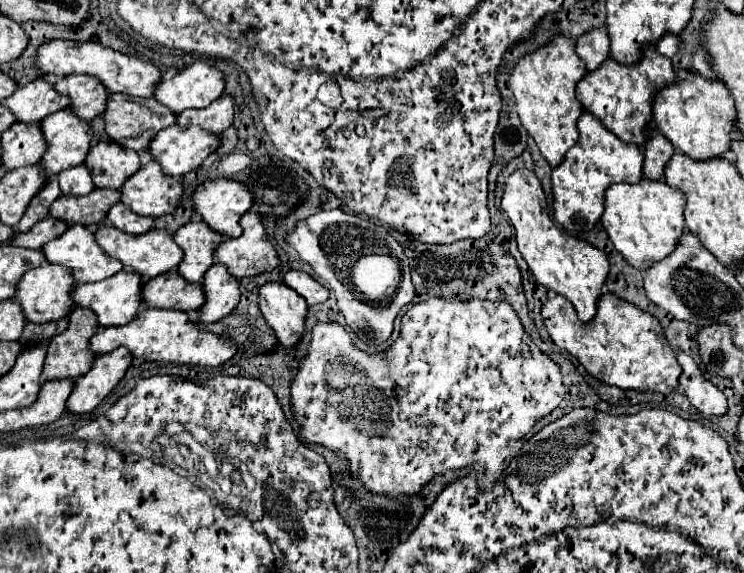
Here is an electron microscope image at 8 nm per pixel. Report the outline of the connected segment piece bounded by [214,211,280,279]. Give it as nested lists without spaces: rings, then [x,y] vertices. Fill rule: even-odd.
[[[248,211],[240,225],[244,233],[238,239],[226,239],[214,253],[214,261],[220,261],[236,277],[254,277],[264,271],[272,271],[280,265],[280,257],[268,241],[262,215]]]

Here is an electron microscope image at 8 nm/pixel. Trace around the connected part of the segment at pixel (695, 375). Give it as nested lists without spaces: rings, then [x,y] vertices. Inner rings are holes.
[[[678,351],[678,363],[682,367],[682,375],[680,375],[680,387],[684,391],[684,395],[690,399],[690,403],[706,415],[726,415],[728,407],[726,407],[726,397],[724,393],[714,387],[710,381],[704,379],[702,371],[698,369],[698,363],[688,357],[684,351]]]

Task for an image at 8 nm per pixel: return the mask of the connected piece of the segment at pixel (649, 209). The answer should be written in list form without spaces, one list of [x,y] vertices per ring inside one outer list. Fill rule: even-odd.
[[[644,177],[636,185],[616,183],[606,193],[606,211],[602,215],[602,225],[628,265],[646,271],[650,269],[650,265],[662,261],[676,249],[680,235],[684,233],[684,205],[684,193],[668,187],[662,179],[648,181]]]

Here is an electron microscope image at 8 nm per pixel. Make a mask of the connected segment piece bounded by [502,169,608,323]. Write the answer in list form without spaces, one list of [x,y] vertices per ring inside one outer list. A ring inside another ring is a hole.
[[[518,169],[508,177],[502,209],[506,211],[510,223],[516,229],[516,241],[522,257],[526,259],[536,281],[546,289],[566,297],[578,313],[578,319],[588,323],[596,315],[596,305],[602,295],[602,285],[608,277],[608,257],[586,241],[580,241],[564,233],[552,219],[548,211],[548,201],[542,185],[534,171]]]

